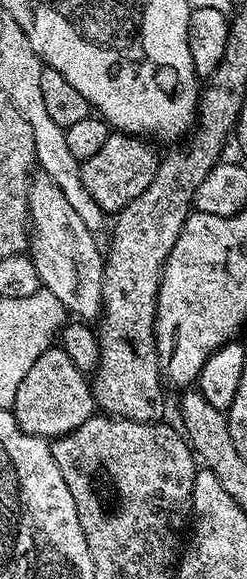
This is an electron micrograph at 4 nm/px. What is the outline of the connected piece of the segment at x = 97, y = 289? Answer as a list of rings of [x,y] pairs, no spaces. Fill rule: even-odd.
[[[46,174],[31,178],[26,204],[30,210],[28,254],[36,265],[36,273],[40,273],[43,288],[60,297],[71,316],[82,321],[97,320],[102,314],[104,251],[94,240],[95,232],[80,221],[76,209],[68,205],[64,193]]]

